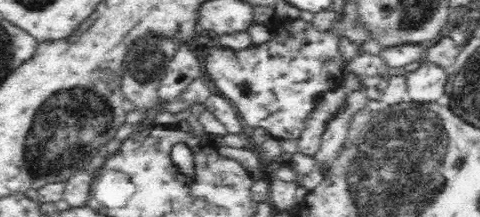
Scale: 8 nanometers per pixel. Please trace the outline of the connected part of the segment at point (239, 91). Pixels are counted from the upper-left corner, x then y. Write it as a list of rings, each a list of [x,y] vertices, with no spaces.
[[[292,19],[279,24],[279,32],[272,36],[270,41],[242,50],[232,50],[216,46],[208,54],[204,54],[205,72],[214,86],[228,98],[237,108],[240,116],[249,127],[265,129],[272,137],[298,140],[306,130],[308,120],[321,104],[324,94],[341,85],[343,56],[339,44],[340,37],[331,30],[316,30],[311,22],[301,19]]]

